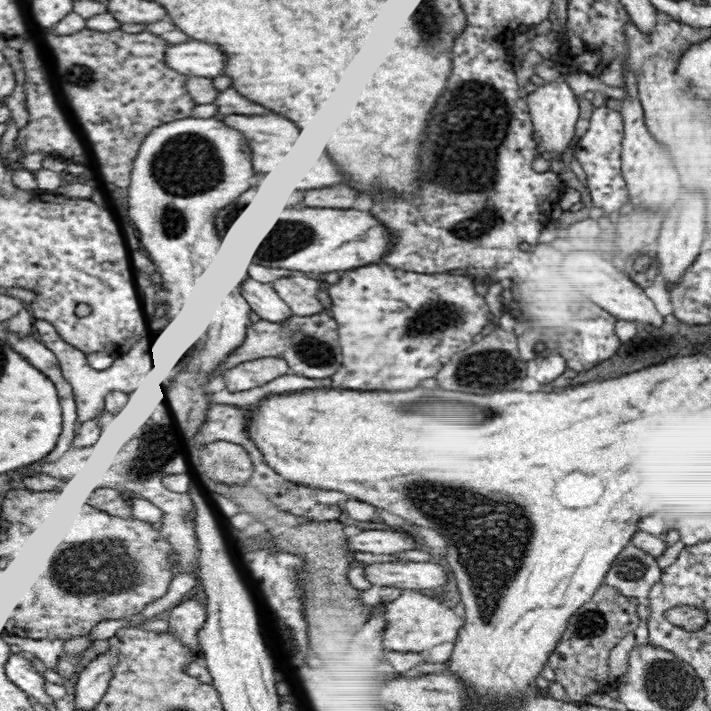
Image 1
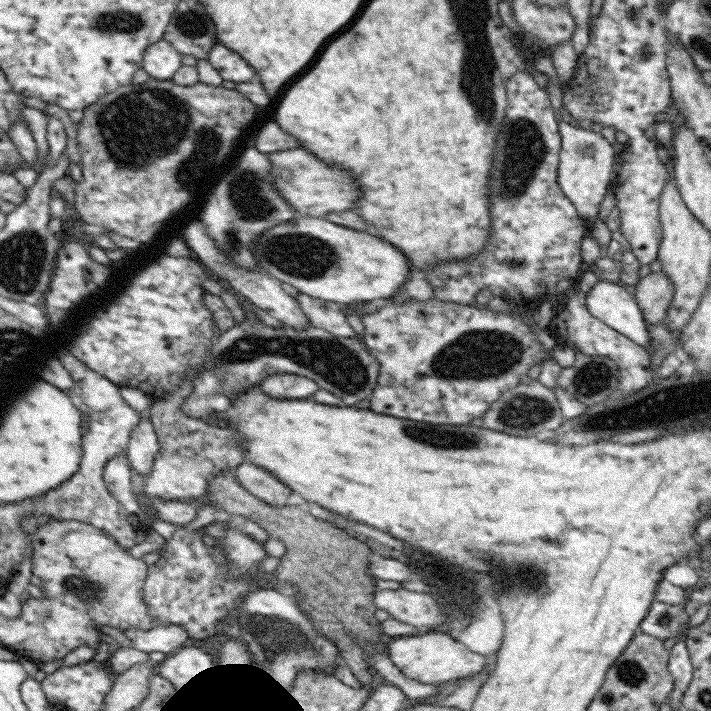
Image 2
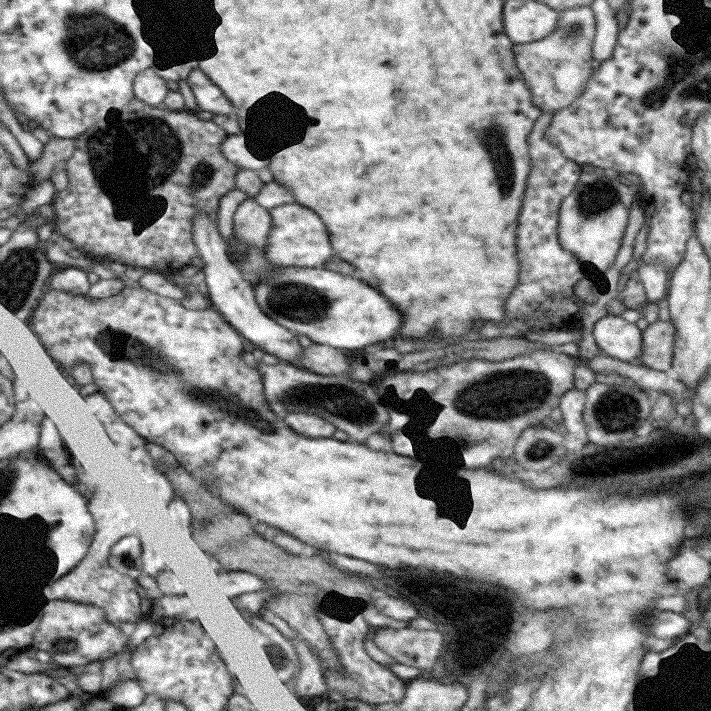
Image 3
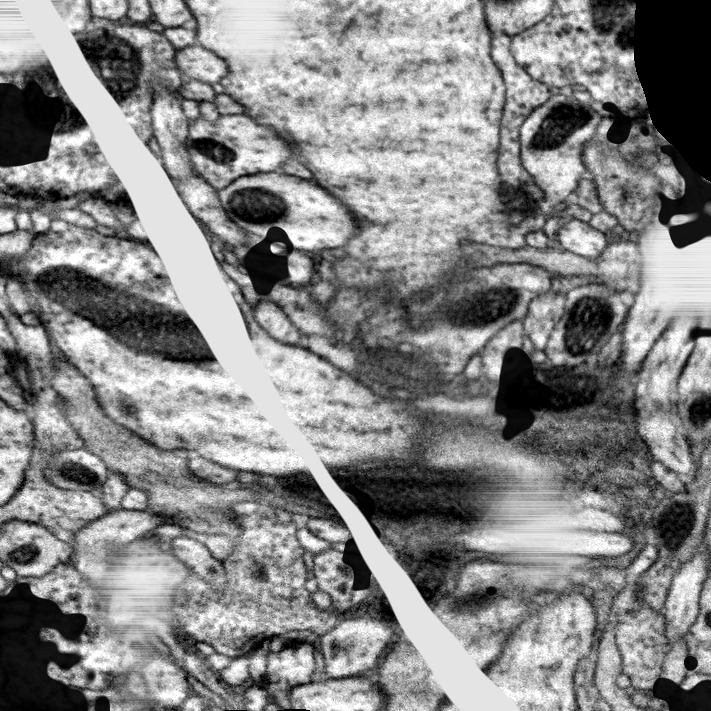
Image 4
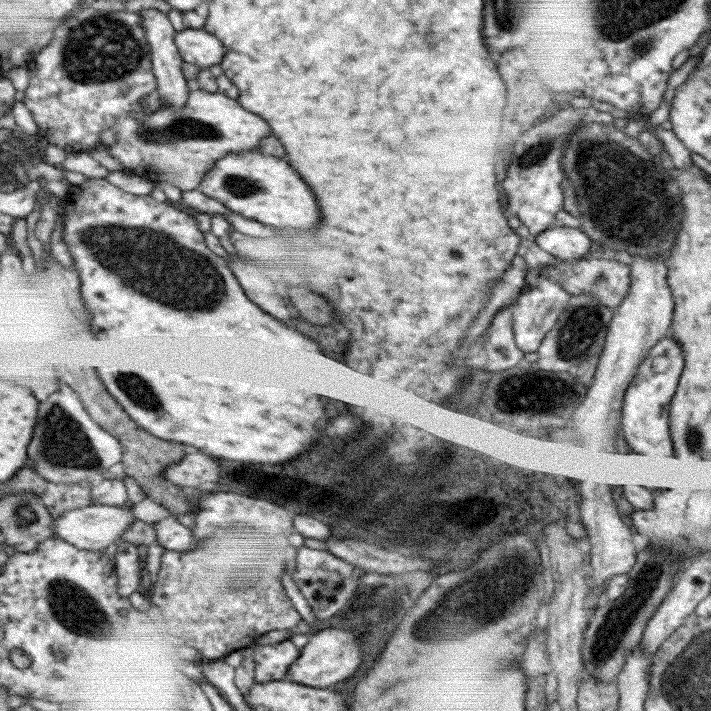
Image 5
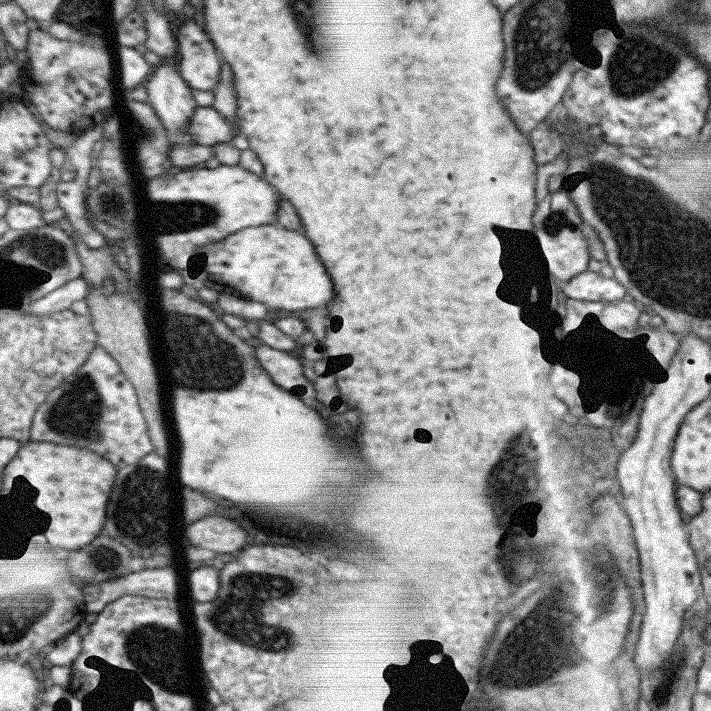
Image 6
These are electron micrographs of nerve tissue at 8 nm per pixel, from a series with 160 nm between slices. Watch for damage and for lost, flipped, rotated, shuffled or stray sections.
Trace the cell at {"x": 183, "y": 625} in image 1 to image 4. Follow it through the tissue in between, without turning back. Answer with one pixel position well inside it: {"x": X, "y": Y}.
{"x": 169, "y": 684}

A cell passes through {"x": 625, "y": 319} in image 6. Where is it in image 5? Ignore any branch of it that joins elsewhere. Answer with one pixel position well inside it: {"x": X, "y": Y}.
{"x": 536, "y": 313}

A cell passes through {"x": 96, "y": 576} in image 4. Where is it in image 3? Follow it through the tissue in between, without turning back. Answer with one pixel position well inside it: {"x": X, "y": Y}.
{"x": 228, "y": 585}

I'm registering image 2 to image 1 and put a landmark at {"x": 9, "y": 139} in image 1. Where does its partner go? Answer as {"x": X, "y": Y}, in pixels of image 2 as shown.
{"x": 77, "y": 207}

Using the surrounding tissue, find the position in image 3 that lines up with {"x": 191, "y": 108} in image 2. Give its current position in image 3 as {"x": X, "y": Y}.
{"x": 174, "y": 133}

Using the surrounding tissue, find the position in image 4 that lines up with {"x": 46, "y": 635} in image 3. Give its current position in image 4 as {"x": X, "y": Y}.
{"x": 2, "y": 548}

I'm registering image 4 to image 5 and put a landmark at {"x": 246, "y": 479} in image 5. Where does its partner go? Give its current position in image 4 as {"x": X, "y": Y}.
{"x": 255, "y": 481}

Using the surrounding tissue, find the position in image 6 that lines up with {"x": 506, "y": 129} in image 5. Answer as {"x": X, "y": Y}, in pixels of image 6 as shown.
{"x": 534, "y": 178}

